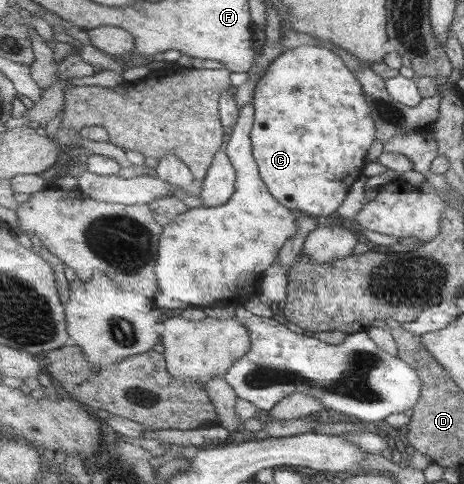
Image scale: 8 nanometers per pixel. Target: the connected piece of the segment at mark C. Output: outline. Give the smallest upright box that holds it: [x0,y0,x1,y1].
[251,45,377,220]

